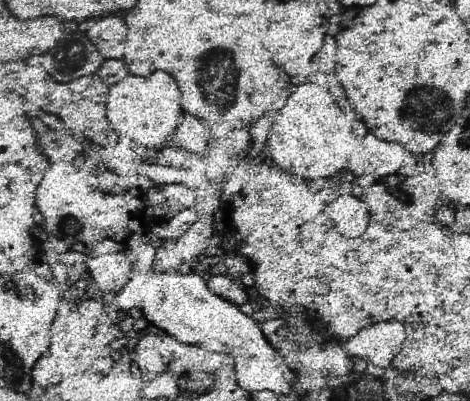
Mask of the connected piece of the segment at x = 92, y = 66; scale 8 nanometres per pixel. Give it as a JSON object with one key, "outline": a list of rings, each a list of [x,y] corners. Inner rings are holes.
{"outline":[[[84,32],[66,34],[54,52],[42,56],[42,68],[58,82],[70,82],[94,74],[102,62],[104,58]]]}

